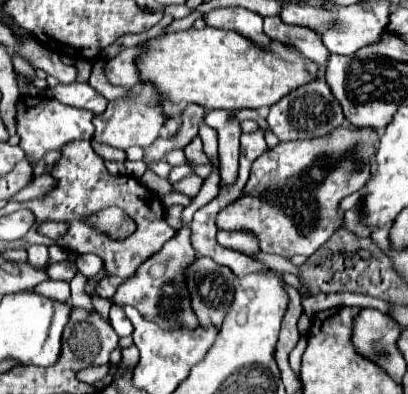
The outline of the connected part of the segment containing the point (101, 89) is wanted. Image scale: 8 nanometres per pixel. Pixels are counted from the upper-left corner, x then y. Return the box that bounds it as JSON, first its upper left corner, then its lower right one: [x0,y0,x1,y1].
[89,59,128,101]

